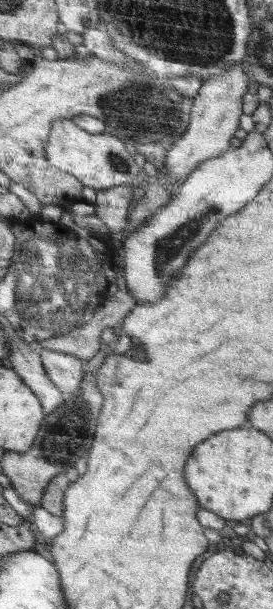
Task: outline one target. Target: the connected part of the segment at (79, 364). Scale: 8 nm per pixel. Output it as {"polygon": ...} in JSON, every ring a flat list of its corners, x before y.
{"polygon":[[39,349,47,377,54,382,65,395,73,395,79,391,80,381,84,377,84,360,71,354,48,349]]}

